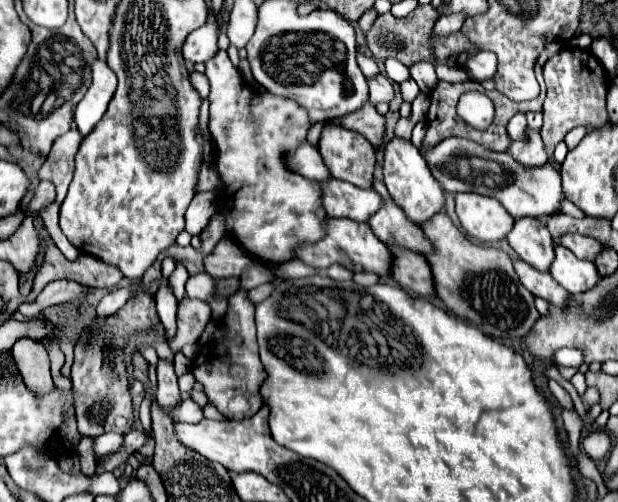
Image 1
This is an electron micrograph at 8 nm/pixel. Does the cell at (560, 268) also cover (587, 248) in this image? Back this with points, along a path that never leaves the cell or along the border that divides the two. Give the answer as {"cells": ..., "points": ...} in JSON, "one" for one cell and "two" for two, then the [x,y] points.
{"cells":"two","points":[[555,243],[558,243],[560,246],[564,246],[564,248],[568,248],[568,250],[570,250],[570,252],[573,252],[578,258],[594,261]]}

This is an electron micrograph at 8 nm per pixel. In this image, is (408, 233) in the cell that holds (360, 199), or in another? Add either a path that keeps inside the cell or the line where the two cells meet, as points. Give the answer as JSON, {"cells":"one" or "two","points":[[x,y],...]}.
{"cells":"two","points":[[367,223],[367,221],[371,219],[371,217],[375,215],[377,211],[379,211],[380,206],[382,206],[383,204],[382,197],[372,187]]}

